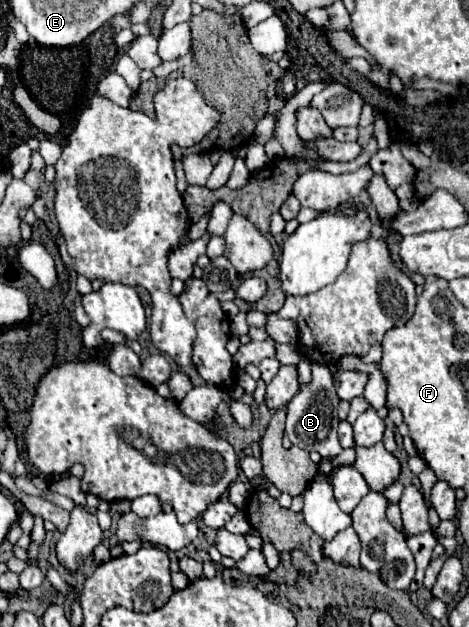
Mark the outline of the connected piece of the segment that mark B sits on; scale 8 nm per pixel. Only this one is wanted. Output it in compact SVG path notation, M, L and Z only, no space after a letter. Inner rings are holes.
M312 364L312 380L300 388L300 392L288 402L286 406L286 434L292 444L312 452L320 452L322 458L332 458L342 452L342 446L336 436L338 428L338 396L336 396L336 386L334 386L334 376L328 366L324 364Z

